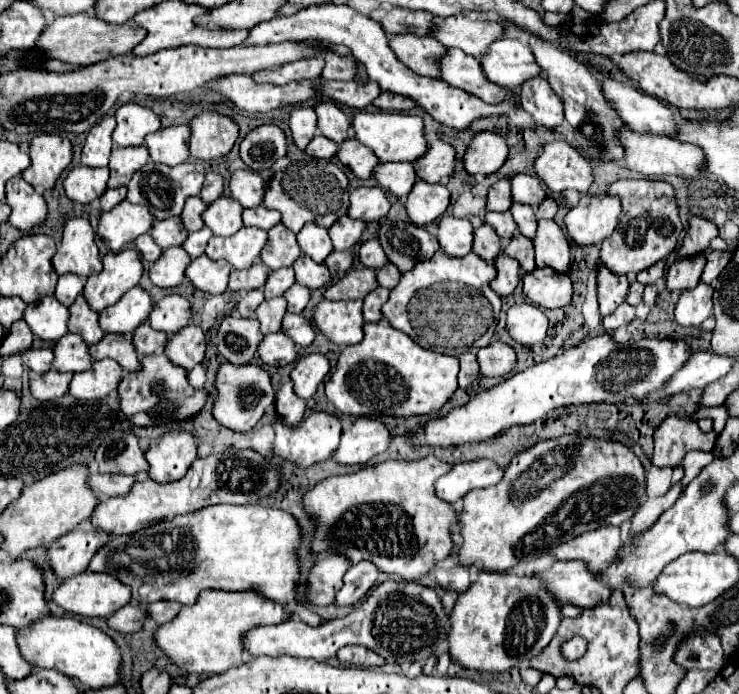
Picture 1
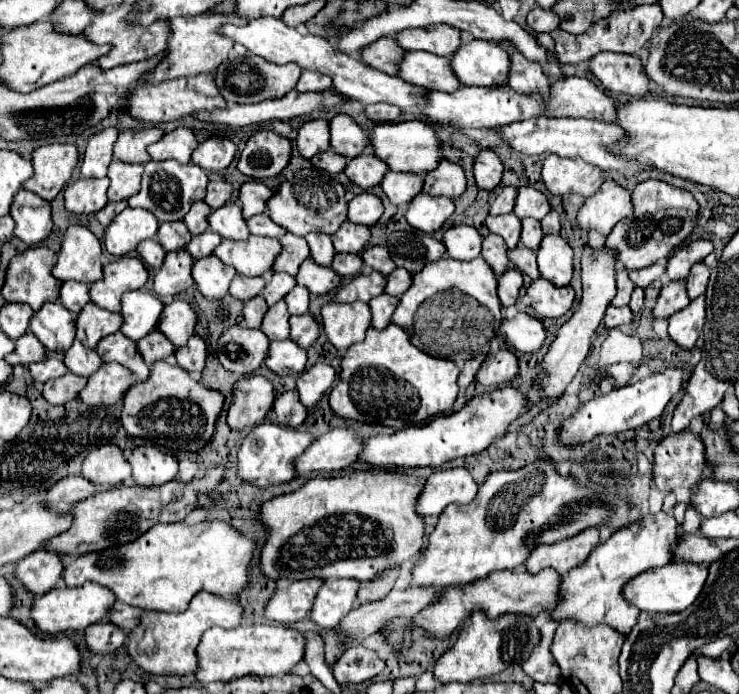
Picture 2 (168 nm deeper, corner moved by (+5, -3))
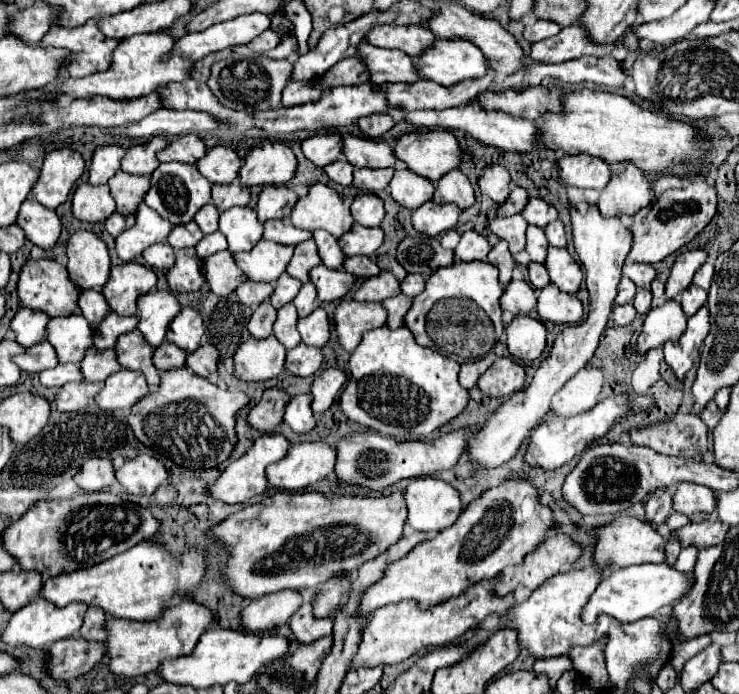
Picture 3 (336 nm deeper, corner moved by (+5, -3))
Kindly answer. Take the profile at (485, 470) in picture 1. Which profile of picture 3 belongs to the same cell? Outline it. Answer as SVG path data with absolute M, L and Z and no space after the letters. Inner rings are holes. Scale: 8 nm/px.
M419 477L405 489L409 509L407 523L417 531L441 531L461 513L461 497L455 487L437 477Z

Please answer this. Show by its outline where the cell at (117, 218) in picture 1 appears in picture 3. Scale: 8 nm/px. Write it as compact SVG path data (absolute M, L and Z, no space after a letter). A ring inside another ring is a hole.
M139 203L139 209L135 213L135 225L125 229L115 239L115 251L123 261L133 261L143 253L143 249L147 249L147 245L163 243L171 227L173 225L159 217L159 213L155 213L151 207Z

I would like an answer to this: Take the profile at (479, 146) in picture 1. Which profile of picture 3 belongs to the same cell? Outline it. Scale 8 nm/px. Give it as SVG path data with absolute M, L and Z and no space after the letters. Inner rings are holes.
M487 165L479 175L479 189L485 197L493 199L495 203L503 203L509 195L511 177L505 167L501 165Z

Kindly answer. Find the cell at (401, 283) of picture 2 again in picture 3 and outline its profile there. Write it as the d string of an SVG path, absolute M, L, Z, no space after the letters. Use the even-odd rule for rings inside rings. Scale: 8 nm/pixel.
M407 273L407 277L401 281L401 293L405 293L407 297L419 295L423 287L425 287L425 279L417 273Z

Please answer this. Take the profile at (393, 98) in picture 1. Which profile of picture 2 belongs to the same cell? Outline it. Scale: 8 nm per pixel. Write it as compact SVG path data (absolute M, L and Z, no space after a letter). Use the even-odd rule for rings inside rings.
M369 105L365 107L365 115L373 123L395 123L401 111L395 109L395 105Z

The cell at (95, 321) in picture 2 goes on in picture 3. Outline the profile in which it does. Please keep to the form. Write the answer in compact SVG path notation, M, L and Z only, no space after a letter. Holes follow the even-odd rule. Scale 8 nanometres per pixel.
M113 311L107 313L107 317L97 325L95 335L95 349L113 349L115 341L121 333L129 333L137 327L137 317L121 317Z

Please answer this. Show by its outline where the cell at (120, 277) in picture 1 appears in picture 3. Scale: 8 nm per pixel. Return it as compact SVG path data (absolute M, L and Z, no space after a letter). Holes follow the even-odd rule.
M123 263L111 269L109 281L103 287L103 297L109 303L111 311L119 315L137 313L137 297L155 287L157 275L151 267L141 263Z

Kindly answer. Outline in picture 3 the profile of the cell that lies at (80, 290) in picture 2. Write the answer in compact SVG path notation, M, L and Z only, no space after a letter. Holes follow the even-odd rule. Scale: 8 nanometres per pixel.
M81 289L77 309L95 327L105 317L105 313L109 311L109 305L101 293L97 293L93 289Z

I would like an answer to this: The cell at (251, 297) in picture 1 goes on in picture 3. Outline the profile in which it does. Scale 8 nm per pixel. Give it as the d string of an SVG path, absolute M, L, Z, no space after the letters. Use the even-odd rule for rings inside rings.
M265 301L263 305L259 305L259 307L253 311L253 315L251 315L251 319L249 319L249 325L247 325L249 333L251 333L253 337L257 337L257 339L263 339L263 337L273 335L273 333L271 333L271 327L273 327L273 323L275 323L275 317L277 317L275 307L273 307L269 301Z

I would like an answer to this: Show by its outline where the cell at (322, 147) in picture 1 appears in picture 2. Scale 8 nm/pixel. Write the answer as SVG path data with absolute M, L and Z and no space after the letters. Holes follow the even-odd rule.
M323 151L323 153L319 153L319 157L313 157L311 163L329 175L337 175L337 173L345 171L347 157L339 157L339 153L333 153L333 151Z

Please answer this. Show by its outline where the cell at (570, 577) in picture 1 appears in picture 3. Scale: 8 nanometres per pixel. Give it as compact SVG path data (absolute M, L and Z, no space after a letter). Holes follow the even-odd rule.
M479 581L479 585L471 585L467 593L459 597L451 597L451 601L443 601L443 605L433 605L433 609L419 609L415 601L403 601L395 605L385 605L371 613L369 623L363 629L363 639L359 643L359 651L351 663L351 667L361 665L397 665L417 653L431 651L435 647L443 647L465 635L469 629L475 629L489 615L503 615L515 603L515 595L507 593L499 597L493 589L493 583Z

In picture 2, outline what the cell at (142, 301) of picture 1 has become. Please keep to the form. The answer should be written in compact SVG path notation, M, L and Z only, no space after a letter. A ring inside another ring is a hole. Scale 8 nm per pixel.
M131 291L123 295L123 333L133 341L143 339L159 323L163 303L149 291Z

